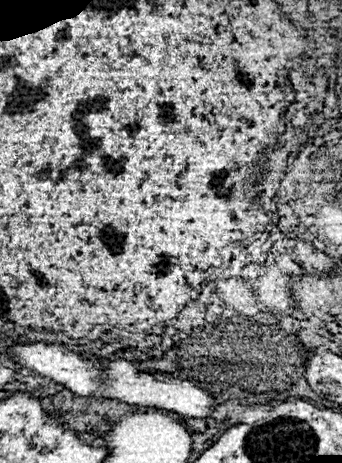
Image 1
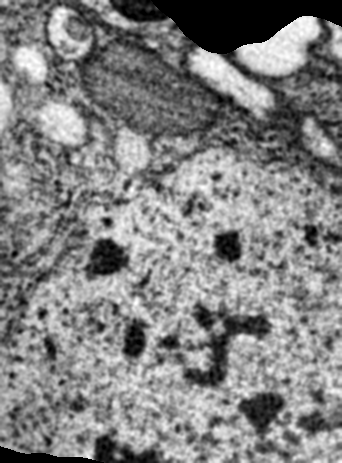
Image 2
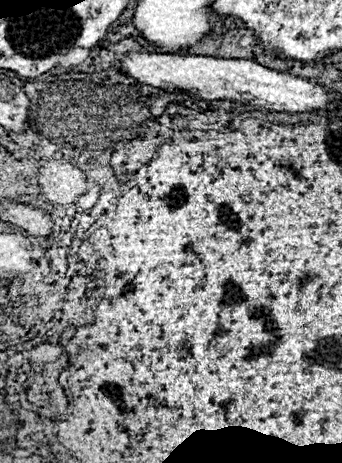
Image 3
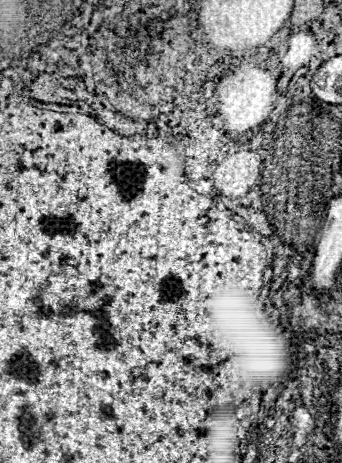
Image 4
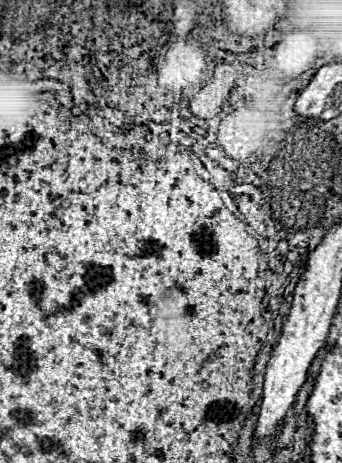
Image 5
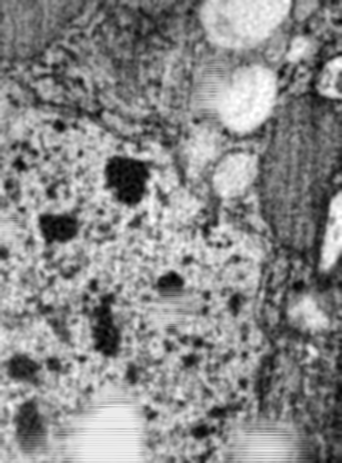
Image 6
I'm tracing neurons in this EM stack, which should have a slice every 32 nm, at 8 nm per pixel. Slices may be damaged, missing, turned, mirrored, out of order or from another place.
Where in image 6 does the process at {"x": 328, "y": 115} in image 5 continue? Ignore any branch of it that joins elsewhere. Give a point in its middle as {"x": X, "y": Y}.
{"x": 341, "y": 77}

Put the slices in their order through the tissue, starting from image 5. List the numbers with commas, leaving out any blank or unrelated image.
5, 3, 1, 2, 4, 6

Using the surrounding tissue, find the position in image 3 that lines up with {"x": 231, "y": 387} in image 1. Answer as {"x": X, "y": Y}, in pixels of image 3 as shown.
{"x": 97, "y": 82}

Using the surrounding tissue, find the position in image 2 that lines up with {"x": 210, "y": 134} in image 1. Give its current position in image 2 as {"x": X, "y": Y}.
{"x": 100, "y": 309}

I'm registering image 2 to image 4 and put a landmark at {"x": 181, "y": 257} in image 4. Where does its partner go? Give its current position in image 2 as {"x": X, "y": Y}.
{"x": 198, "y": 229}

